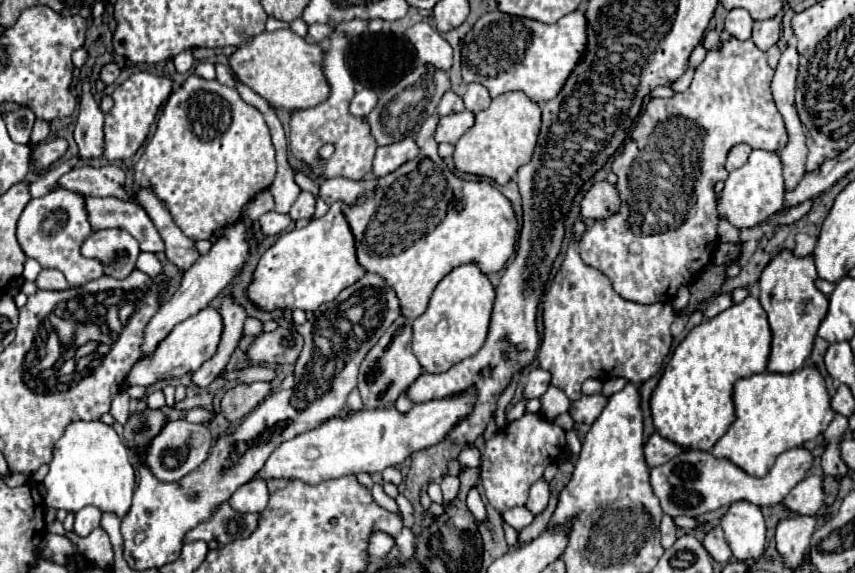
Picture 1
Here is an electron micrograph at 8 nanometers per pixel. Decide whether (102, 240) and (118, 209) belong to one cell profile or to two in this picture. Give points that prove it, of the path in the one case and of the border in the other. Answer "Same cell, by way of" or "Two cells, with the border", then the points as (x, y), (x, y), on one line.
Two cells, with the border (94, 230), (123, 228), (136, 239), (136, 242), (139, 242), (141, 251)

